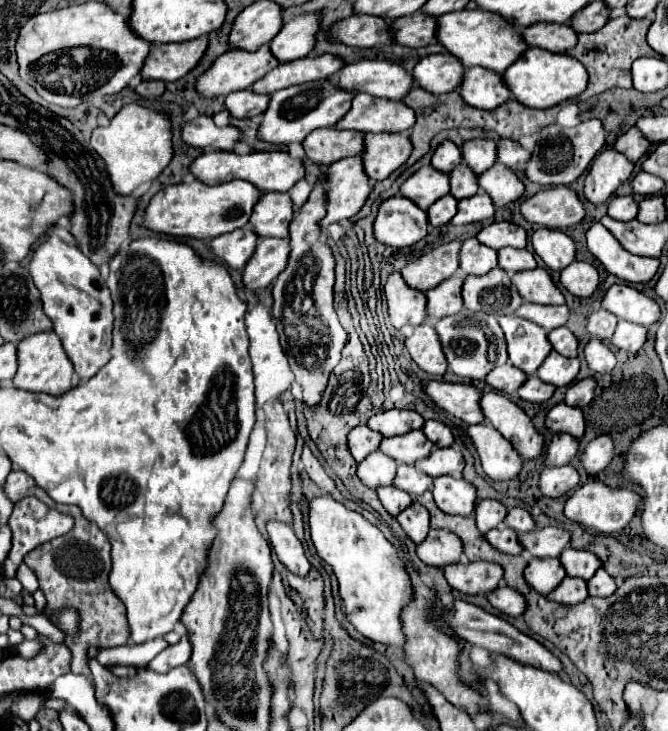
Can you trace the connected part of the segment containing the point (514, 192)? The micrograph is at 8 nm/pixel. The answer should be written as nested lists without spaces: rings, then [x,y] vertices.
[[[497,162],[479,176],[479,186],[491,196],[497,208],[517,202],[525,192],[525,184],[519,176],[511,168],[503,168],[503,164]]]

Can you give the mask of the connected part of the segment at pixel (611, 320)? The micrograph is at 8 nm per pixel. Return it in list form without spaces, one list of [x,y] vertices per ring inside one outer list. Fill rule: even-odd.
[[[597,310],[589,316],[589,324],[587,324],[587,330],[591,334],[591,338],[599,338],[599,340],[611,340],[613,332],[615,332],[615,326],[617,326],[617,318],[607,312],[607,310]]]

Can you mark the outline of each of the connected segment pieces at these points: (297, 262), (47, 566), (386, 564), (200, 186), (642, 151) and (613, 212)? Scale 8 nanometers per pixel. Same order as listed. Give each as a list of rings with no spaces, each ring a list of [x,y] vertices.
[[[321,172],[321,178],[317,180],[309,200],[301,206],[289,226],[289,264],[273,284],[273,318],[281,346],[289,358],[289,366],[295,374],[297,384],[303,388],[303,402],[309,408],[315,408],[323,398],[327,380],[335,364],[339,364],[339,356],[347,340],[347,332],[343,330],[333,306],[335,256],[329,244],[319,238],[319,220],[325,216],[327,206],[327,196],[323,196],[323,176],[327,176],[327,172]]]
[[[13,470],[7,476],[5,492],[11,502],[19,502],[25,496],[35,496],[41,502],[45,502],[47,506],[61,508],[61,512],[67,512],[77,520],[75,528],[71,532],[67,532],[65,536],[59,536],[57,540],[39,544],[35,550],[31,550],[25,556],[25,564],[39,578],[39,588],[45,592],[49,608],[55,610],[61,606],[73,606],[79,610],[79,616],[81,616],[79,634],[75,638],[67,638],[65,644],[71,648],[71,654],[73,654],[73,664],[75,664],[73,670],[77,674],[89,678],[91,684],[95,684],[95,680],[89,672],[89,666],[87,666],[87,648],[89,646],[115,648],[115,646],[123,646],[129,642],[129,628],[127,628],[123,602],[115,596],[115,592],[111,592],[111,586],[109,586],[111,544],[109,544],[107,536],[93,522],[89,522],[81,516],[79,508],[75,514],[73,506],[59,506],[57,502],[53,502],[47,496],[47,492],[43,492],[43,488],[39,488],[35,484],[35,480],[31,480],[31,476],[27,476],[23,470]]]
[[[319,496],[309,502],[309,526],[313,546],[317,554],[331,564],[339,580],[345,614],[359,634],[373,642],[405,646],[401,612],[413,600],[415,590],[397,548],[377,526],[331,496]]]
[[[193,180],[189,184],[173,184],[151,198],[145,210],[143,226],[151,228],[153,232],[163,232],[171,236],[193,236],[201,240],[213,240],[215,236],[245,226],[251,218],[251,208],[255,206],[255,200],[259,200],[261,194],[263,192],[259,192],[253,184],[247,184],[247,180],[231,180],[227,184],[217,186],[207,186],[201,180]]]
[[[635,126],[629,128],[623,136],[619,136],[617,142],[613,144],[615,150],[623,152],[633,162],[637,162],[641,156],[645,156],[647,150],[649,150],[649,146],[651,146],[651,142],[645,136],[641,136],[641,132]]]
[[[621,196],[621,198],[613,198],[609,202],[609,216],[621,222],[629,222],[635,220],[639,212],[639,202],[635,200],[635,196]]]

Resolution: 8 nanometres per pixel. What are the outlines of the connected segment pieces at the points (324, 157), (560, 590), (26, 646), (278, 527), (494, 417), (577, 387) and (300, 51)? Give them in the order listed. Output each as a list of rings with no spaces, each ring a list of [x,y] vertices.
[[[317,128],[303,140],[303,148],[307,158],[319,164],[331,164],[347,156],[355,156],[363,152],[363,138],[361,132],[351,130],[337,130],[337,128]]]
[[[565,578],[551,594],[549,598],[559,602],[559,604],[579,604],[589,596],[587,592],[587,582],[579,578]]]
[[[25,640],[21,642],[19,646],[15,646],[15,652],[21,656],[21,658],[35,658],[45,646],[39,642],[39,640]]]
[[[271,520],[267,524],[267,530],[269,530],[269,540],[273,544],[273,550],[277,554],[277,558],[295,574],[295,576],[309,576],[309,570],[311,570],[311,564],[305,556],[305,550],[303,550],[303,544],[297,540],[293,528],[289,524],[283,524],[283,522],[275,522]]]
[[[485,392],[481,400],[485,418],[513,444],[513,448],[525,458],[533,460],[541,456],[545,436],[535,428],[527,412],[499,392]]]
[[[587,376],[587,378],[571,384],[567,390],[567,396],[565,396],[565,404],[579,406],[579,408],[587,406],[595,396],[595,388],[597,388],[597,380],[593,376]]]
[[[301,12],[283,24],[281,32],[271,40],[271,52],[279,62],[297,60],[309,56],[317,44],[317,32],[321,28],[321,12]]]

